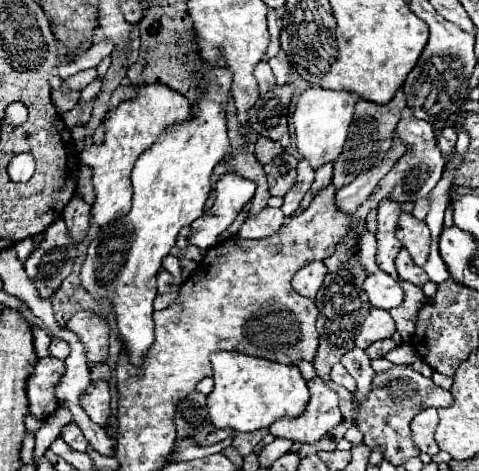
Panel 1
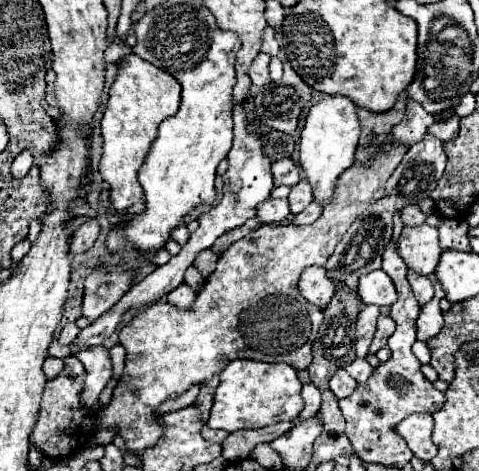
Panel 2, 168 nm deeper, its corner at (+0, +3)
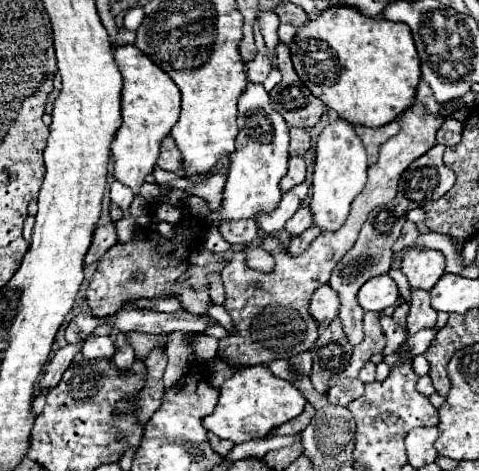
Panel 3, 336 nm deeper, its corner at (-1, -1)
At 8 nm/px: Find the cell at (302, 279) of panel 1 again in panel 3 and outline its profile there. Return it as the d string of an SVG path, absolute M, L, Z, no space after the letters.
M329 284L319 286L319 290L315 290L315 294L311 296L309 302L309 314L319 322L321 328L329 326L329 322L337 316L341 302L339 296L335 294L335 290Z

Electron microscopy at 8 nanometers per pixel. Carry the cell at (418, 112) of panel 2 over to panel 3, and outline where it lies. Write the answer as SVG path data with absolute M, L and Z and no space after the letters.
M423 80L419 82L417 94L415 94L415 98L413 98L413 106L417 106L417 104L421 104L421 106L423 106L427 112L431 112L431 114L437 114L437 112L439 112L439 104L435 102L429 86L427 86Z

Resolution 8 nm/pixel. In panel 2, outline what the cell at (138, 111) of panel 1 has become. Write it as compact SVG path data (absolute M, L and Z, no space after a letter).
M136 54L122 56L116 66L118 76L110 88L110 98L102 116L104 154L100 160L100 174L110 184L112 208L126 210L144 196L138 182L138 170L158 138L160 122L170 118L180 106L180 84L174 76L138 58Z

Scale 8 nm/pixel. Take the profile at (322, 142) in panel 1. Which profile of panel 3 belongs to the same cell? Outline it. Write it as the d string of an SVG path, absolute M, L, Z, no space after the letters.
M335 118L325 124L323 132L315 144L315 164L313 164L313 194L311 194L311 210L313 210L313 224L321 230L337 230L351 208L353 198L363 190L367 182L367 152L355 134L353 126L343 120Z

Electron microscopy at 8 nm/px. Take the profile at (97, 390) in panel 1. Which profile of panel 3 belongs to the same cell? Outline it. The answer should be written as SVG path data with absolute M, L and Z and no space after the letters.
M89 336L87 342L83 344L81 354L87 360L97 360L97 358L111 360L115 354L115 344L109 336Z

